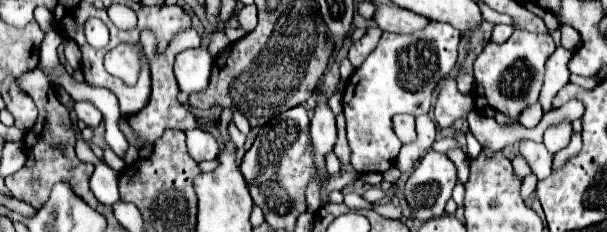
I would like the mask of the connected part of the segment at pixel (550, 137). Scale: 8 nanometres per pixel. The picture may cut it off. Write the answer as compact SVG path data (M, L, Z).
M563 122L563 124L559 124L559 126L549 128L549 130L545 132L545 146L547 146L547 150L549 150L551 154L563 150L563 148L569 144L569 140L571 140L571 132L573 132L573 130L571 130L571 124L569 124L569 122Z

